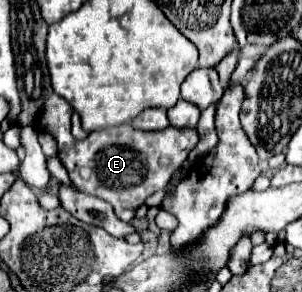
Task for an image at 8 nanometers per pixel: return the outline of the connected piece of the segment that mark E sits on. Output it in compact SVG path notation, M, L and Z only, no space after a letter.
M51 94L45 100L43 110L37 116L37 128L51 134L59 146L59 160L67 168L73 184L91 196L109 202L123 222L135 218L135 210L157 190L163 190L171 176L187 160L187 154L197 146L199 134L195 128L173 128L143 132L129 124L95 130L85 140L71 136L71 114L73 108L61 96Z

